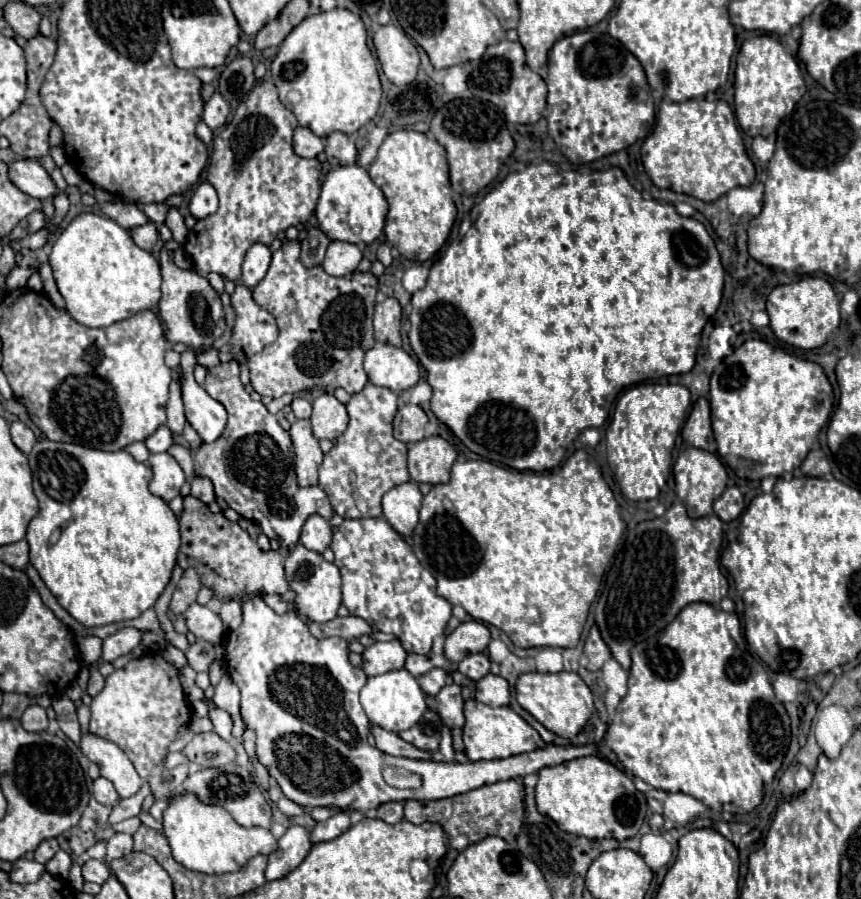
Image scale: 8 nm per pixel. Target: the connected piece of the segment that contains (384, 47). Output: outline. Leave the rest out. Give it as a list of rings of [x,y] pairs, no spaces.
[[[393,24],[379,26],[379,30],[373,34],[373,44],[381,70],[393,84],[405,86],[415,80],[419,70],[419,52],[403,28]]]

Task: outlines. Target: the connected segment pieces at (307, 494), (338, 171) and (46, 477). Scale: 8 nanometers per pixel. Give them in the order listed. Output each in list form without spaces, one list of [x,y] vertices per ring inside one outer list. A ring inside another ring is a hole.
[[[237,360],[209,368],[203,388],[209,396],[223,404],[229,412],[229,422],[219,440],[213,444],[201,444],[199,450],[195,450],[195,472],[211,478],[219,498],[229,502],[229,506],[243,518],[253,520],[267,538],[277,539],[283,548],[295,546],[299,542],[301,526],[311,514],[321,514],[325,520],[331,518],[333,508],[325,492],[319,486],[301,488],[297,484],[291,438],[265,404],[255,402],[247,394],[239,380]]]
[[[357,164],[339,166],[325,176],[315,216],[317,216],[319,228],[325,232],[327,238],[351,242],[357,246],[367,246],[373,240],[377,240],[379,234],[383,232],[385,216],[387,216],[387,202],[385,202],[383,192],[373,184],[365,168]],[[357,226],[359,226],[359,232],[357,232]]]
[[[39,440],[27,458],[33,470],[33,490],[39,500],[39,514],[27,528],[31,564],[57,602],[87,628],[133,620],[147,608],[153,608],[171,580],[181,536],[179,520],[169,504],[149,492],[147,476],[151,476],[151,468],[137,462],[127,450],[103,452],[51,440]]]

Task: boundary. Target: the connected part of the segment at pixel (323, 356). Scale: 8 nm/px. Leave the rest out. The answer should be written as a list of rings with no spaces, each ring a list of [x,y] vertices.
[[[287,240],[273,252],[265,278],[251,290],[253,300],[277,320],[279,338],[249,356],[251,384],[261,396],[279,398],[305,388],[345,388],[349,394],[367,384],[363,356],[375,344],[373,306],[379,282],[371,272],[353,272],[343,278],[329,276],[321,266],[305,268],[299,260],[299,240]]]

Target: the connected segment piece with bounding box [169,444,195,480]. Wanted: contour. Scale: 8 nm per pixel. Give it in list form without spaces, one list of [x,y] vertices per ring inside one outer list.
[[[173,444],[173,446],[169,448],[169,454],[173,454],[173,456],[175,456],[175,460],[177,460],[177,462],[181,464],[181,468],[185,470],[187,480],[191,480],[191,478],[195,476],[195,472],[193,472],[193,454],[191,454],[191,450],[189,450],[189,448],[185,448],[185,446]]]

